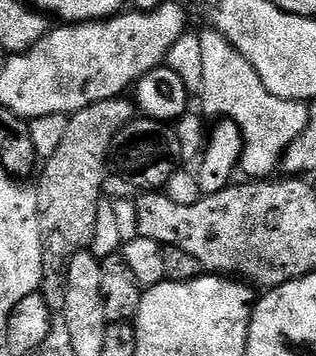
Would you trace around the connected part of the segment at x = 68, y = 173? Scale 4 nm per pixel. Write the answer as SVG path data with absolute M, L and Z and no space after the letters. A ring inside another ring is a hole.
M129 96L99 100L99 104L91 104L79 112L75 112L65 123L65 132L61 135L55 152L44 159L40 167L41 183L36 190L37 209L41 216L41 243L44 244L44 262L41 295L49 301L50 308L55 312L65 309L64 281L69 271L69 262L76 254L88 251L95 236L96 217L99 215L100 202L105 190L105 166L110 165L111 151L115 136L129 122L138 117L139 111L134 99Z

